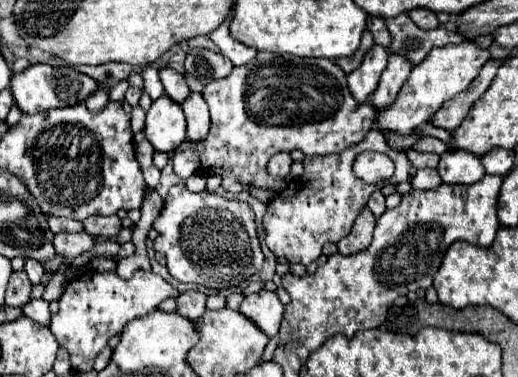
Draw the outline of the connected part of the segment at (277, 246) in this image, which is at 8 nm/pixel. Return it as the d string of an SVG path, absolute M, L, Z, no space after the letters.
M371 129L361 143L355 147L349 147L335 155L323 155L323 157L305 157L305 173L295 181L289 189L277 193L273 201L267 205L267 211L263 215L263 229L265 229L265 243L271 249L275 257L285 257L289 263L301 263L309 265L319 259L321 247L327 241L341 241L351 233L351 225L363 205L367 203L371 195L371 185L363 183L353 173L353 163L359 153L363 151L379 151L385 153L395 163L395 173L389 179L391 185L397 185L401 181L411 181L415 175L415 167L409 163L405 153L397 153L383 143L383 133L379 129Z

